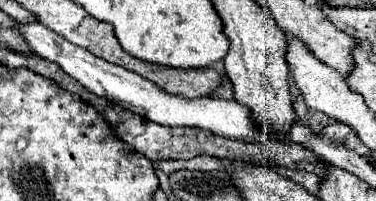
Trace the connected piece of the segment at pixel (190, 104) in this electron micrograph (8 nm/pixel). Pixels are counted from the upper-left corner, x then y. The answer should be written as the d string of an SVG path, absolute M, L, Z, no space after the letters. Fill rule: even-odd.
M35 22L35 24L19 24L21 34L27 38L29 46L35 50L35 54L39 54L45 60L51 60L55 64L59 64L71 78L75 78L79 84L83 84L89 92L107 98L109 102L139 114L151 122L157 124L167 124L167 126L195 126L201 130L209 130L217 136L225 136L225 138L233 138L233 140L243 140L249 138L253 142L265 142L265 132L249 118L249 110L245 106L241 106L235 100L219 100L219 98L195 98L195 100L185 100L179 96L171 96L165 90L161 90L157 84L141 78L139 74L125 70L121 66L115 66L111 62L105 62L93 54L89 54L87 50L67 42L65 38L61 38L59 34L55 34L53 30L49 30L47 26Z

